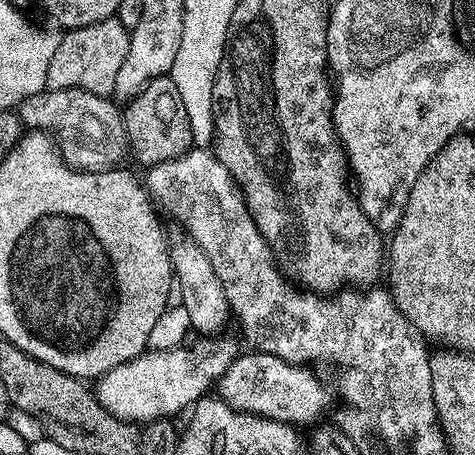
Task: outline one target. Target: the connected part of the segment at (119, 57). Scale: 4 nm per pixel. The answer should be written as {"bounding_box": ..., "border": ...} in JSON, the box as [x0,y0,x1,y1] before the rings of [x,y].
{"bounding_box":[47,18,129,97],"border":[[[116,18],[95,22],[91,26],[74,28],[64,33],[57,42],[55,58],[47,66],[49,88],[78,88],[96,96],[112,97],[115,90],[115,74],[123,66],[129,49],[129,33]]]}

